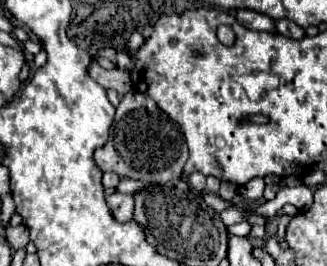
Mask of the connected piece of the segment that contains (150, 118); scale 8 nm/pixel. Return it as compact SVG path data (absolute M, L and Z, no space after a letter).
M136 90L124 94L116 108L108 142L94 152L94 162L102 172L116 172L120 178L134 178L144 184L164 184L180 178L186 158L188 148L180 126L172 122L152 98Z

